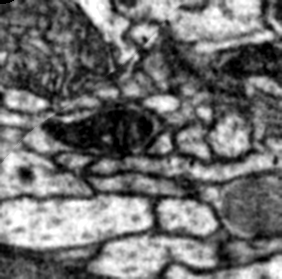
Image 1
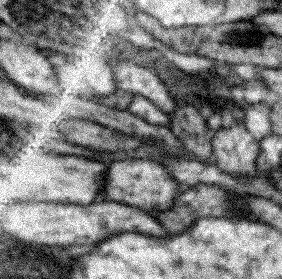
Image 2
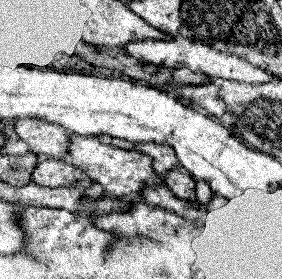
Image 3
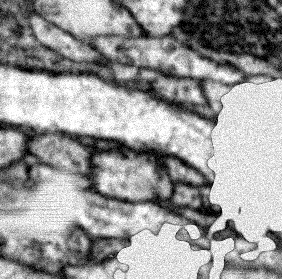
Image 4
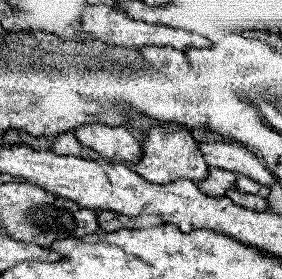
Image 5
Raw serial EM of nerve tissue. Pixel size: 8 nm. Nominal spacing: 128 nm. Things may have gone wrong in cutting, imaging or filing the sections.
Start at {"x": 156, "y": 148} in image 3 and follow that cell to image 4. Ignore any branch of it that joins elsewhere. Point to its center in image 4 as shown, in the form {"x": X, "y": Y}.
{"x": 180, "y": 173}

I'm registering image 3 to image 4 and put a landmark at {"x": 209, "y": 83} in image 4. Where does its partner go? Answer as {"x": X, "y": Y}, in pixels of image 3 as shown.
{"x": 207, "y": 80}

